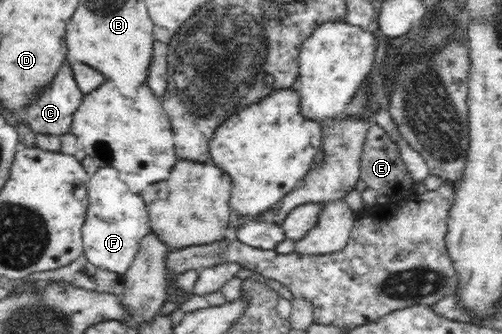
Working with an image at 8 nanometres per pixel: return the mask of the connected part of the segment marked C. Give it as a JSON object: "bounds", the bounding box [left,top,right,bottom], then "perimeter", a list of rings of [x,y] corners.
{"bounds":[23,60,85,136],"perimeter":[[[64,60],[62,66],[54,74],[54,78],[34,98],[23,112],[26,113],[31,130],[40,134],[60,136],[70,132],[74,111],[79,107],[85,95],[78,87],[72,70],[72,61]]]}

